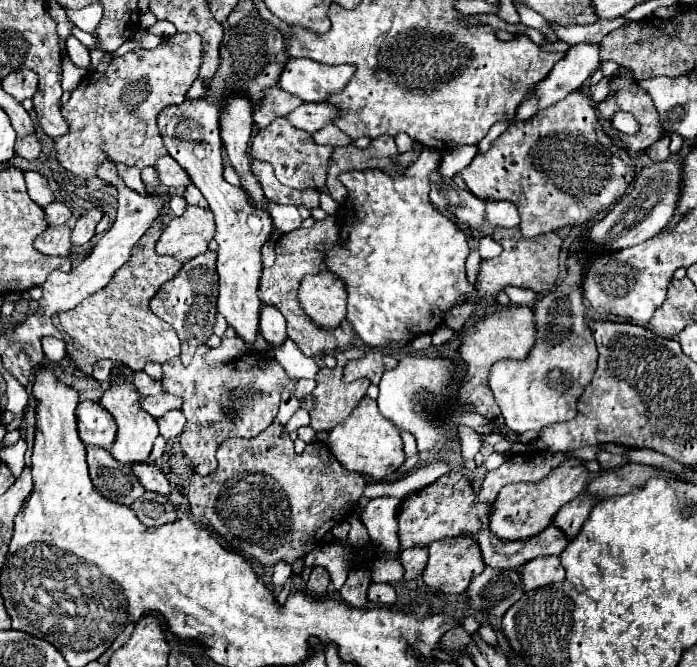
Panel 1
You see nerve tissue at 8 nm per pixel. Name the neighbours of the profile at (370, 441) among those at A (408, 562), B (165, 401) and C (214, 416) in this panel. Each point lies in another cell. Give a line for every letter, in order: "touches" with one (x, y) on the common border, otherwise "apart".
A: apart
B: apart
C: apart

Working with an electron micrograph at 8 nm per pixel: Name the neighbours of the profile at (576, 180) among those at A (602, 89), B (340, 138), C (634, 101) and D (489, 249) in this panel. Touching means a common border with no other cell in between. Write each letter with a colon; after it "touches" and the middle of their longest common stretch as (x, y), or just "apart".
A: touches (590, 97)
B: apart
C: touches (620, 149)
D: apart

